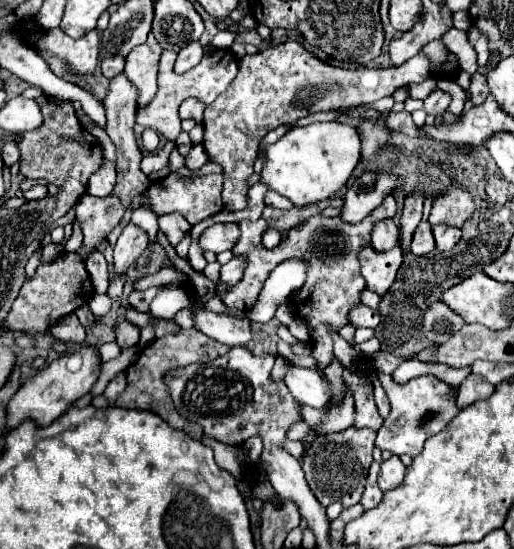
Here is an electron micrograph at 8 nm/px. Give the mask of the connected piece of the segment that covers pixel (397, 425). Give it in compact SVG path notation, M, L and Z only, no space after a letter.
M378 374L388 398L390 398L390 414L384 418L382 428L376 432L376 446L380 450L390 450L396 456L410 454L416 456L422 452L426 438L438 434L458 412L456 394L452 386L438 380L432 374L418 376L408 384L396 384L390 374Z

